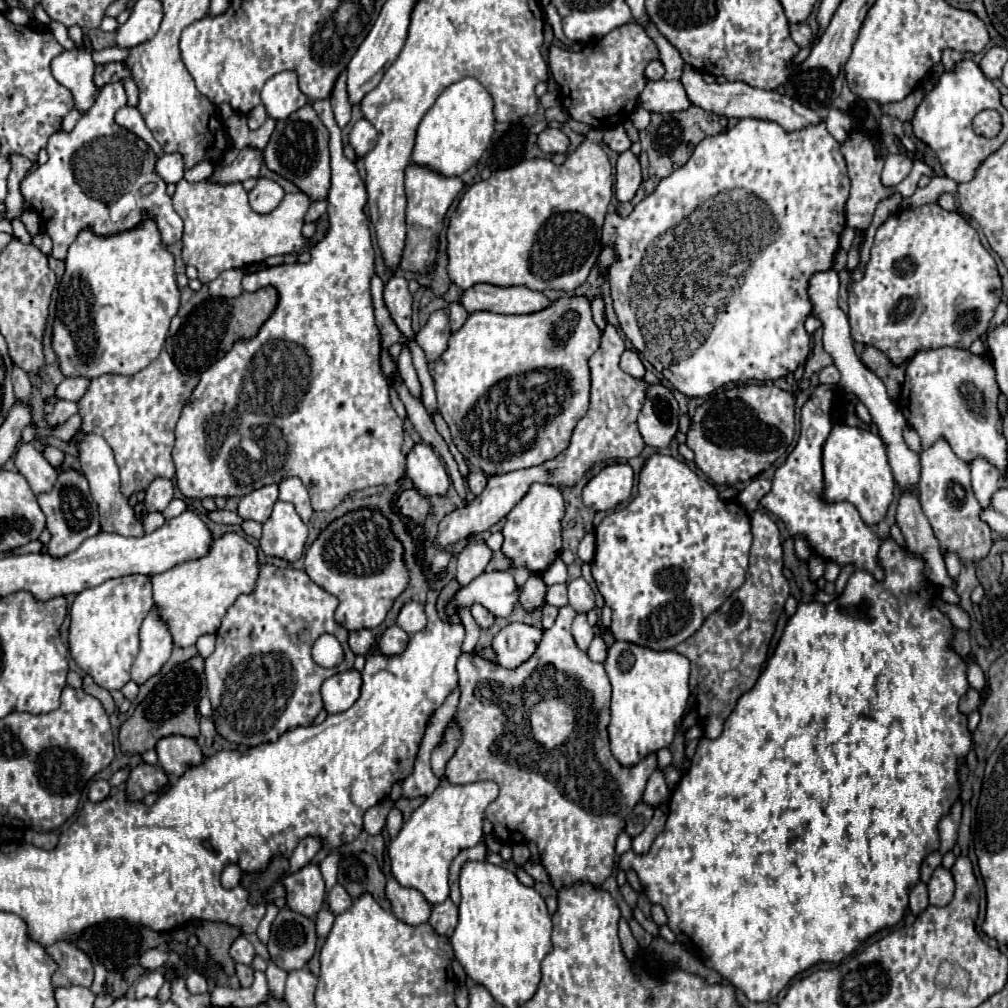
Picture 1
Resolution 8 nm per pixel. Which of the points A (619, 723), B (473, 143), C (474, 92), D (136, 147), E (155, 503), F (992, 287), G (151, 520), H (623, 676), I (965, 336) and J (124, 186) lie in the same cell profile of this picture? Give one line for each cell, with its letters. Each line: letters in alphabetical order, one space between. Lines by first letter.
A H
B C
D J
E
F I
G

